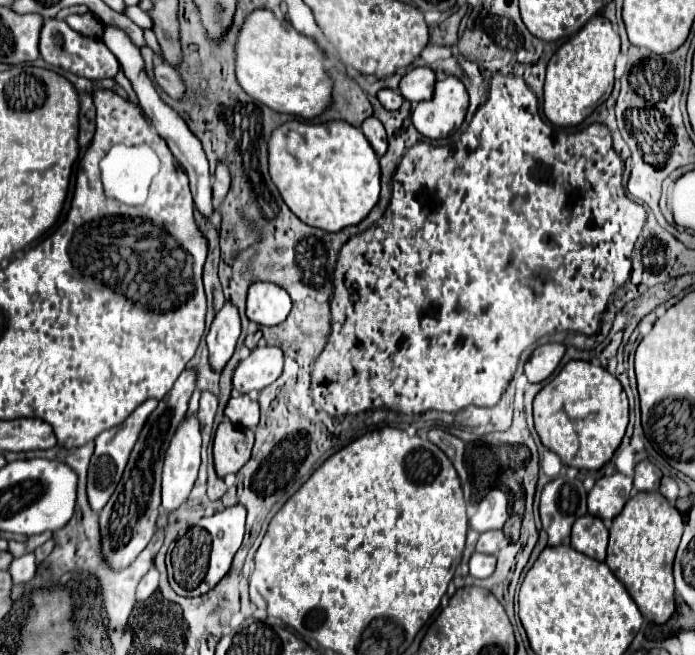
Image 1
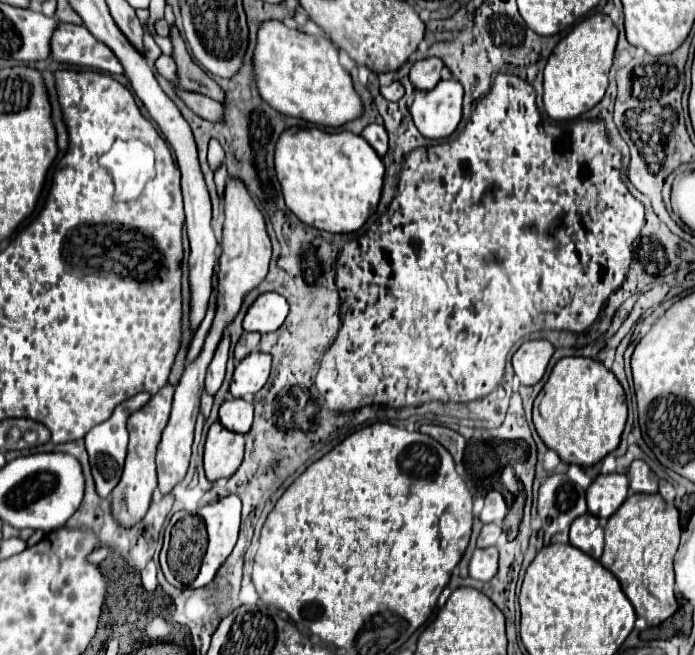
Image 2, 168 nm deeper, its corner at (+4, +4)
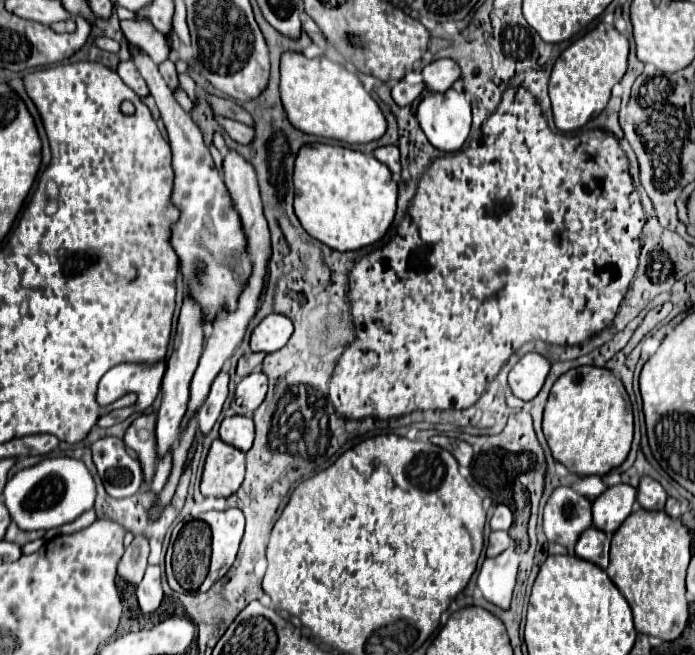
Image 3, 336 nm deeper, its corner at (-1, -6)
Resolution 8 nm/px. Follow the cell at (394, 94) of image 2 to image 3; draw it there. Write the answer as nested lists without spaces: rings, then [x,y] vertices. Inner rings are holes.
[[[398,81],[398,83],[394,83],[394,87],[392,87],[392,97],[394,97],[394,101],[396,101],[400,107],[406,107],[406,105],[410,105],[422,91],[424,91],[424,83],[408,85],[406,81]]]

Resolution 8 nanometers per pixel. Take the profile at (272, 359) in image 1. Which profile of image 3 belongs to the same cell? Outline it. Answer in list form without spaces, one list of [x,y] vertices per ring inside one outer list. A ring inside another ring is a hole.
[[[256,369],[236,385],[232,409],[236,415],[250,415],[266,397],[268,377]]]

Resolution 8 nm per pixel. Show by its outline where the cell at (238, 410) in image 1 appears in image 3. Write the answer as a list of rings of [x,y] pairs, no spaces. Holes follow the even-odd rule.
[[[234,415],[226,417],[220,425],[220,439],[240,451],[248,451],[254,441],[254,423],[250,417]]]

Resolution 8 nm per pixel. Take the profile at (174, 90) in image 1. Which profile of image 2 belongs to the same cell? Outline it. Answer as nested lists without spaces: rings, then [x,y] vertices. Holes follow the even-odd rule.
[[[175,85],[175,91],[177,91],[177,97],[181,97],[181,101],[183,101],[193,113],[197,113],[199,117],[209,119],[209,121],[219,121],[219,119],[223,117],[223,115],[221,115],[223,107],[221,107],[219,101],[213,101],[213,99],[201,95],[201,93],[189,93],[189,91],[185,91],[185,89],[181,89],[181,87],[177,87],[177,85]]]

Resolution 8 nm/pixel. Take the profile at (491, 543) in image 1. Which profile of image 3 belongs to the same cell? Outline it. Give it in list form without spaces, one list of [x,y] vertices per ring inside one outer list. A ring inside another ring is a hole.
[[[492,531],[492,533],[490,533],[490,539],[488,539],[486,555],[488,555],[488,557],[500,555],[508,545],[510,545],[510,535],[508,535],[506,531]]]

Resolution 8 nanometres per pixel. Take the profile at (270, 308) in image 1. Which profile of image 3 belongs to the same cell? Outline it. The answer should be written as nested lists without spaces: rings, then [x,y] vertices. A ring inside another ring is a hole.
[[[272,313],[254,329],[250,347],[252,351],[274,353],[288,343],[290,335],[292,335],[292,321],[284,315]]]

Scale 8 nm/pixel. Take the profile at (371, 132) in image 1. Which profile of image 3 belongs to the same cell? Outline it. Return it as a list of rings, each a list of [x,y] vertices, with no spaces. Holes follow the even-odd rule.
[[[388,145],[388,147],[378,147],[374,151],[374,157],[378,161],[382,161],[384,165],[388,165],[388,169],[398,177],[400,175],[400,151],[396,145]]]

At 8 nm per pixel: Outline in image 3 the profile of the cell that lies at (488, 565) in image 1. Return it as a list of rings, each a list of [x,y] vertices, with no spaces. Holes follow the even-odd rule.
[[[506,549],[494,559],[486,559],[480,575],[478,575],[478,589],[482,591],[484,599],[494,603],[500,609],[508,609],[516,585],[520,555],[514,549]]]

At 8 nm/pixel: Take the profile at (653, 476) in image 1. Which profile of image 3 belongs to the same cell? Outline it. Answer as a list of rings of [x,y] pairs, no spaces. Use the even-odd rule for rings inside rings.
[[[644,477],[638,485],[638,497],[636,501],[642,505],[642,509],[646,511],[660,511],[666,503],[668,495],[662,489],[662,485],[658,481],[654,481],[652,477]]]

